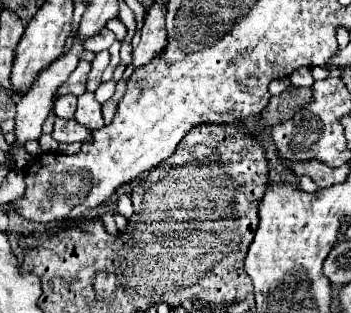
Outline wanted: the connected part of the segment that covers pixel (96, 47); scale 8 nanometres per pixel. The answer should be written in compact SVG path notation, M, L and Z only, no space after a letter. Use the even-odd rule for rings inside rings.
M102 29L102 31L96 33L94 37L90 37L90 39L84 43L84 47L86 47L88 51L92 51L92 53L100 53L100 51L108 49L114 41L116 41L116 35L114 35L110 29Z

